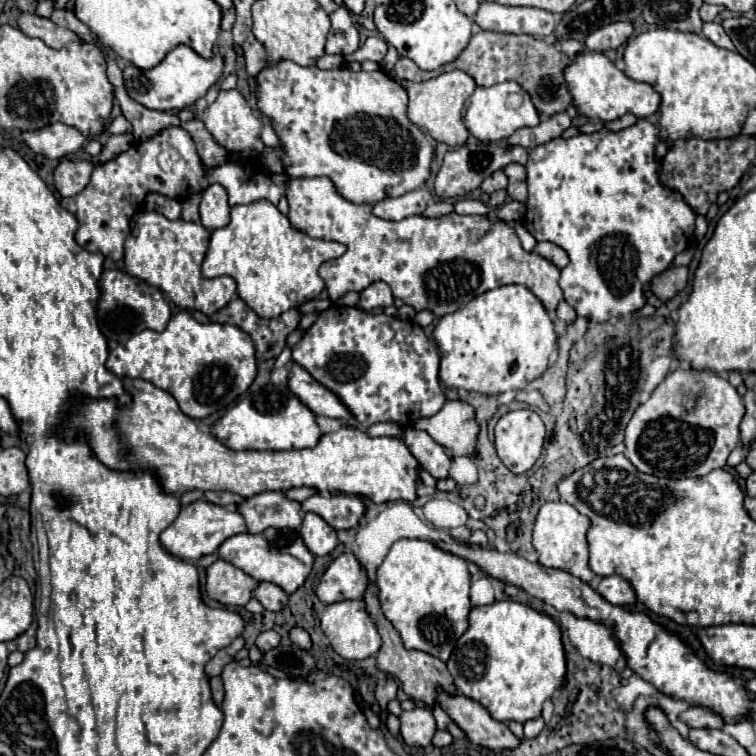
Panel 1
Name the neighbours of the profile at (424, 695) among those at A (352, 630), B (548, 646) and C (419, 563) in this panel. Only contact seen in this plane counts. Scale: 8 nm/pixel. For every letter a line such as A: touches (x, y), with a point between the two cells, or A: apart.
A: touches (374, 625)
B: touches (451, 677)
C: touches (400, 634)

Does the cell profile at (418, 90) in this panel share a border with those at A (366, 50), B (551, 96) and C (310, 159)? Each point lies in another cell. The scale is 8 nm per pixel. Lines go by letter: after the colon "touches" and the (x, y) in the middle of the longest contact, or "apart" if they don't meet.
A: apart
B: touches (440, 74)
C: touches (408, 116)

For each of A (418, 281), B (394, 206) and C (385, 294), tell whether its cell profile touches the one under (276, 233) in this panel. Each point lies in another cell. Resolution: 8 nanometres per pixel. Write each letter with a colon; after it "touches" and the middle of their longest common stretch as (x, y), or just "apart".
A: touches (319, 238)
B: apart
C: apart

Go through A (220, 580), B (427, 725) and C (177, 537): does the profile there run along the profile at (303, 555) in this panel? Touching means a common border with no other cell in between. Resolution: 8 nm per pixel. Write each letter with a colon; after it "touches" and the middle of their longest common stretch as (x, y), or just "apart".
A: touches (239, 568)
B: apart
C: touches (229, 537)

